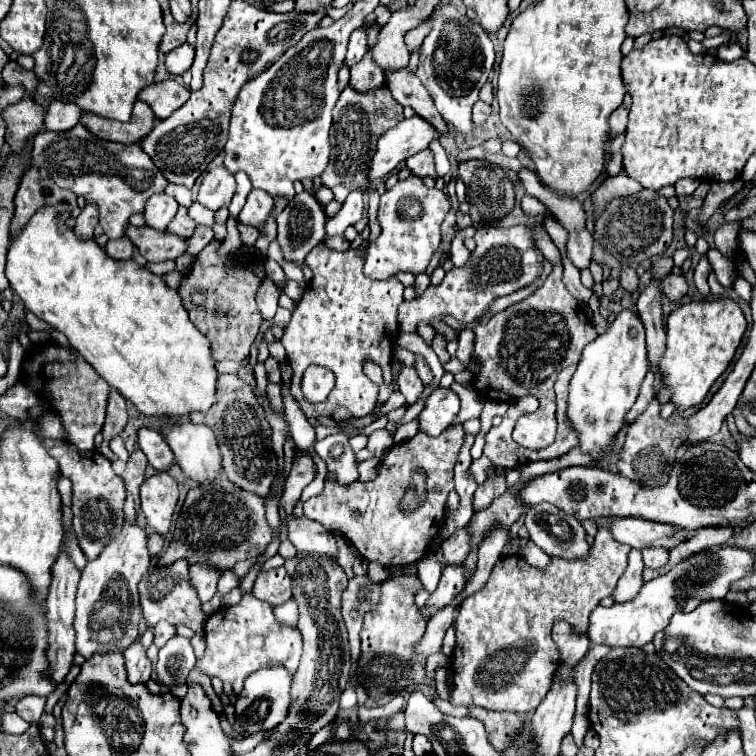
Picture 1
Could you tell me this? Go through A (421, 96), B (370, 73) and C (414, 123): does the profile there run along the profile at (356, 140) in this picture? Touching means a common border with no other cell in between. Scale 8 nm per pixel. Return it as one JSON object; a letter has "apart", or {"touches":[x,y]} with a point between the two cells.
{"A":{"touches":[393,96]},"B":{"touches":[364,91]},"C":{"touches":[375,146]}}

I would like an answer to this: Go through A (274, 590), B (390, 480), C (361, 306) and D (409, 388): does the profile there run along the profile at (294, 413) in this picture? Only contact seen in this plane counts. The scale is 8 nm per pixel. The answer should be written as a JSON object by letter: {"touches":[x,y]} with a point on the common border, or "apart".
{"A":"apart","B":"apart","C":{"touches":[298,403]},"D":"apart"}

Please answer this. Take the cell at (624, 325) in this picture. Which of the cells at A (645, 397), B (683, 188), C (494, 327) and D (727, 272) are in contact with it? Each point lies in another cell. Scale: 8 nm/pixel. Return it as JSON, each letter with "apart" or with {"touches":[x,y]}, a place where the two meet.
{"A":{"touches":[636,397]},"B":"apart","C":{"touches":[584,347]},"D":"apart"}

